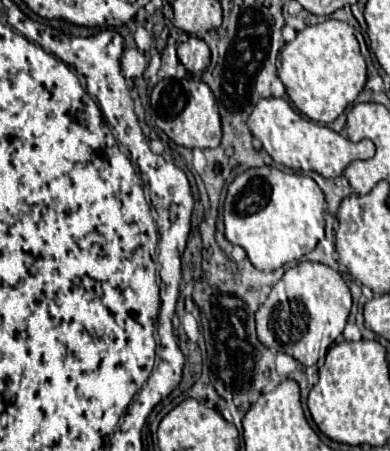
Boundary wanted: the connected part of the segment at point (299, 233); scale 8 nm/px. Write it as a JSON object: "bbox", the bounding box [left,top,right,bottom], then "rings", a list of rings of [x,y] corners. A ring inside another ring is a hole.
{"bbox":[224,166,326,272],"rings":[[[274,166],[250,168],[234,178],[224,202],[224,236],[246,250],[250,262],[272,272],[304,258],[324,238],[326,200],[318,184],[304,174],[284,172]]]}

